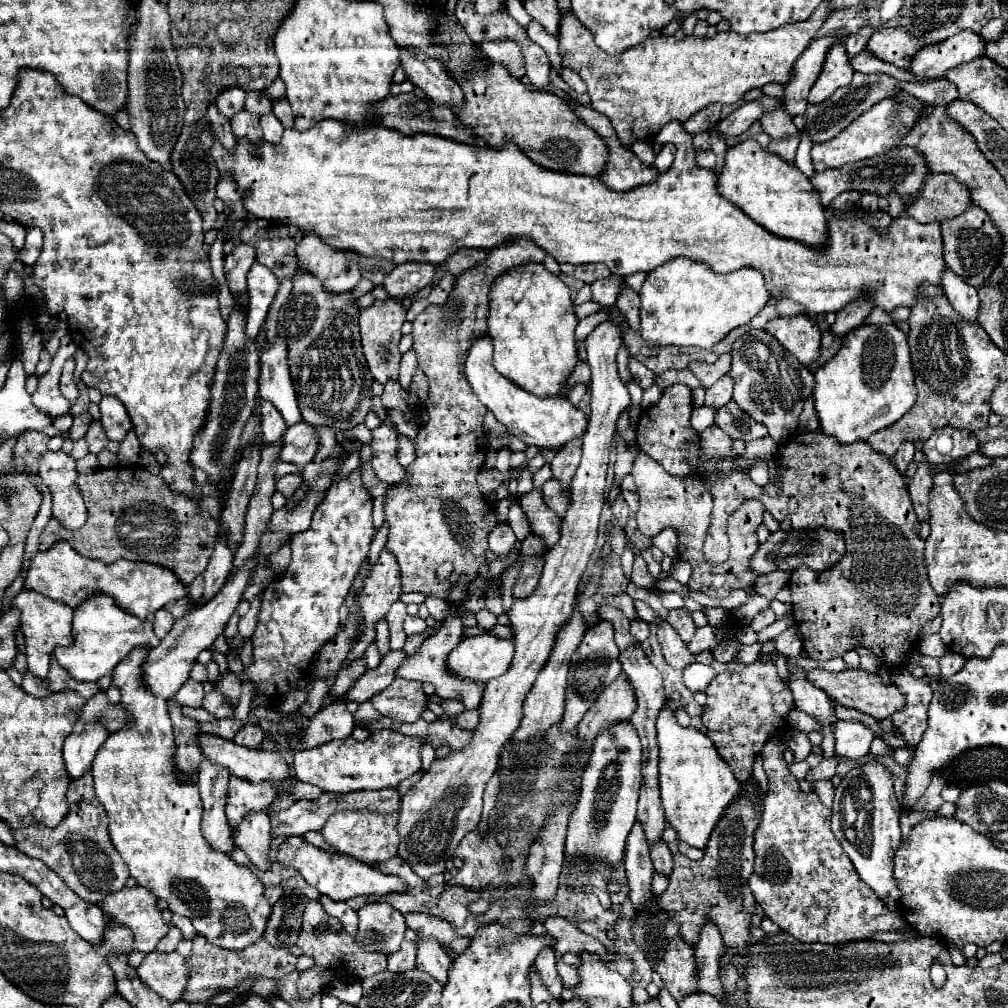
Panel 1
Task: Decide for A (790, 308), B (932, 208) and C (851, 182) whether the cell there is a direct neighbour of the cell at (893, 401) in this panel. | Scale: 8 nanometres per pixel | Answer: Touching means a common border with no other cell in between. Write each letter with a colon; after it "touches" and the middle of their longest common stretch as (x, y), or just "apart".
A: apart
B: apart
C: apart

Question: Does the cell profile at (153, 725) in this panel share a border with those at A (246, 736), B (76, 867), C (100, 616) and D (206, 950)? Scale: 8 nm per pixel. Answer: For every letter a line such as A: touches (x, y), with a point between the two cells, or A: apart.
A: apart
B: touches (107, 824)
C: touches (129, 652)
D: touches (223, 946)

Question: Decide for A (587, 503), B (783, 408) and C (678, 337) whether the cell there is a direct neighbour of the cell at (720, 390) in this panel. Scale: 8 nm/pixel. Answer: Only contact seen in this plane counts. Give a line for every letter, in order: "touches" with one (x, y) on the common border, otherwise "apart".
A: apart
B: touches (733, 385)
C: apart

